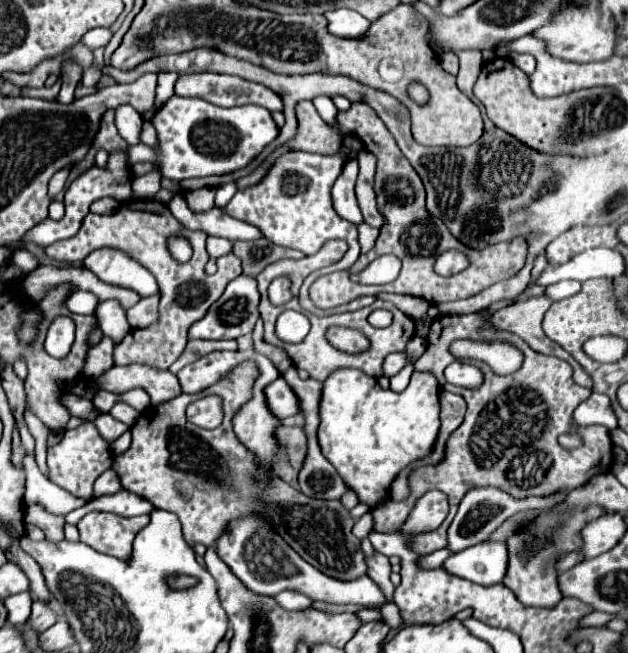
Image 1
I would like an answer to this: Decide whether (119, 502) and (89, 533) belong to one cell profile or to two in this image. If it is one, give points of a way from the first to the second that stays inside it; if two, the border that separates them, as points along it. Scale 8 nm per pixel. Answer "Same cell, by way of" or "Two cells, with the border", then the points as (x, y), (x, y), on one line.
Two cells, with the border (77, 525), (84, 515), (95, 510), (115, 513), (127, 518), (149, 514)

